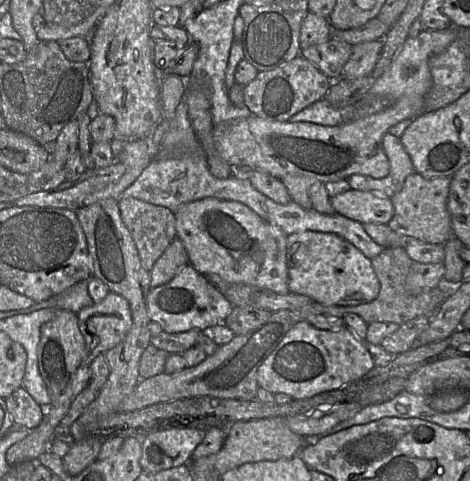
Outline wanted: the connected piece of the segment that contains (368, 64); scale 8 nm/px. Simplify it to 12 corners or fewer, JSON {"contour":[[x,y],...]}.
{"contour":[[383,39],[353,46],[342,77],[361,78],[374,69]]}

